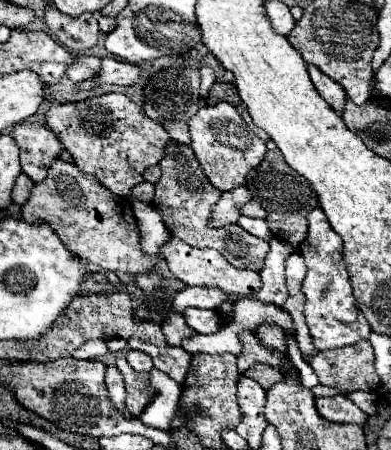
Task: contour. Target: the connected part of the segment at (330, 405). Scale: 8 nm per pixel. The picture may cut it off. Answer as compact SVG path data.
M334 395L334 397L318 397L316 399L318 413L334 423L356 423L364 425L368 415L360 411L348 397L344 395Z

